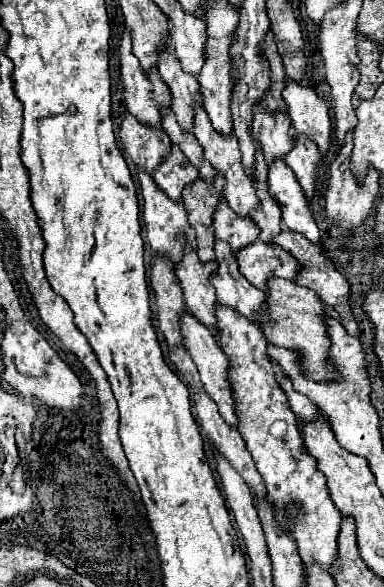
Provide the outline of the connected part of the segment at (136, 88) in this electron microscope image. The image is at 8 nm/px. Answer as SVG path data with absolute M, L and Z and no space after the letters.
M125 31L123 37L121 37L119 55L121 55L121 81L125 85L125 103L127 103L129 113L135 115L135 119L139 123L149 125L153 129L161 129L163 127L163 119L161 119L163 113L161 111L163 109L171 109L171 91L169 91L169 87L165 85L165 81L161 79L157 69L153 69L151 73L143 73L143 69L139 65L139 59L131 51L129 31Z

